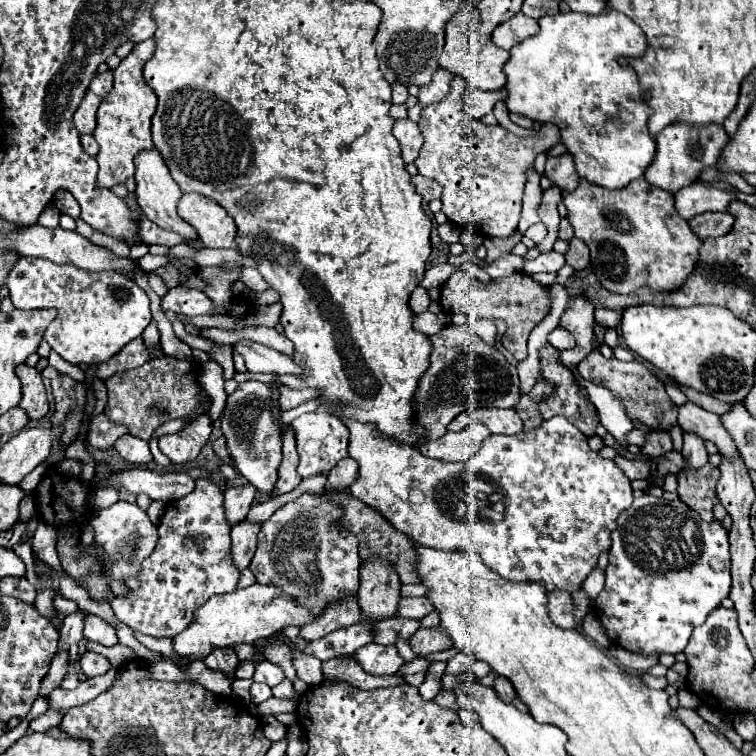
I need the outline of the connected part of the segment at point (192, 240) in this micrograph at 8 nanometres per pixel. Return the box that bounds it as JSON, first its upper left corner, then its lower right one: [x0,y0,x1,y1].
[134,150,198,250]

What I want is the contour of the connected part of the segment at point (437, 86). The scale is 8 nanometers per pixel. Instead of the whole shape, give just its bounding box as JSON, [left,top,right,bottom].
[418,68,454,106]

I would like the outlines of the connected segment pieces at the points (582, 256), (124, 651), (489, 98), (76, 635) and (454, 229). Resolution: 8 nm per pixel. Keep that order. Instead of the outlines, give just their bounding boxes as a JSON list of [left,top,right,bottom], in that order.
[[566,238,590,272],[86,642,136,668],[464,86,506,118],[58,610,86,652],[437,221,461,244]]

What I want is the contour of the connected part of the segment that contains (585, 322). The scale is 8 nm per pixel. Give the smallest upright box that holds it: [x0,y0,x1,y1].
[560,300,596,368]

